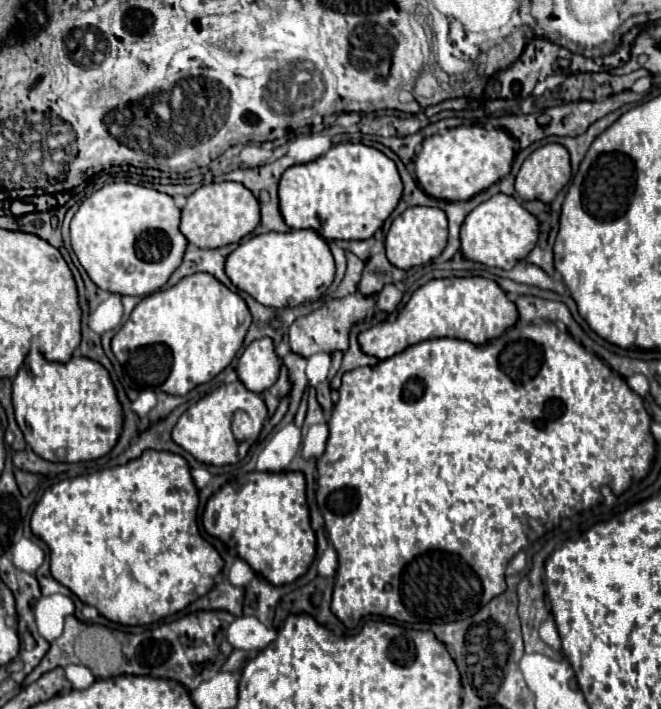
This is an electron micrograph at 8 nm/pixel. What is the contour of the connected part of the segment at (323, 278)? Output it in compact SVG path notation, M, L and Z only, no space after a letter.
M312 228L308 230L290 230L290 232L266 232L240 242L238 248L226 258L226 274L232 284L250 296L254 296L260 304L270 304L274 308L294 308L294 304L302 304L306 300L320 298L334 280L334 258L328 242Z

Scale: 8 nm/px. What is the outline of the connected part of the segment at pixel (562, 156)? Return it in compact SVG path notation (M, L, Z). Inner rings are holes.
M544 144L524 160L516 176L516 192L524 200L542 200L550 204L570 182L570 176L568 150L562 144Z

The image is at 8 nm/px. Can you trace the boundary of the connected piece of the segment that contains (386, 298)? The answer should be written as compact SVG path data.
M386 284L386 288L378 292L378 308L384 312L394 312L400 300L402 300L402 292L398 290L396 284Z

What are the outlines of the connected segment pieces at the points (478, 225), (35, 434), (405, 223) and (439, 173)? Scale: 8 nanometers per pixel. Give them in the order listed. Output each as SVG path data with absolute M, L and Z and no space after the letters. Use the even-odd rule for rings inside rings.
M496 194L490 200L476 206L466 216L460 230L462 254L468 260L480 262L484 266L496 266L506 270L530 254L530 250L536 246L538 234L540 234L540 228L534 214L530 214L522 204L518 204L514 196Z
M32 348L24 364L20 366L16 378L12 380L12 404L16 422L28 446L34 452L38 452L38 456L50 462L82 462L82 460L96 460L108 454L118 442L124 424L122 404L118 400L108 370L100 362L94 362L84 356L72 356L68 364L60 364L46 360L40 350Z
M412 206L406 208L392 222L386 234L386 256L396 268L408 270L412 266L420 266L438 258L446 248L446 238L448 238L448 220L444 210L430 208L430 206Z
M469 124L426 138L420 152L414 156L414 166L416 178L426 194L440 200L470 200L500 178L508 176L512 160L514 138L506 130Z

